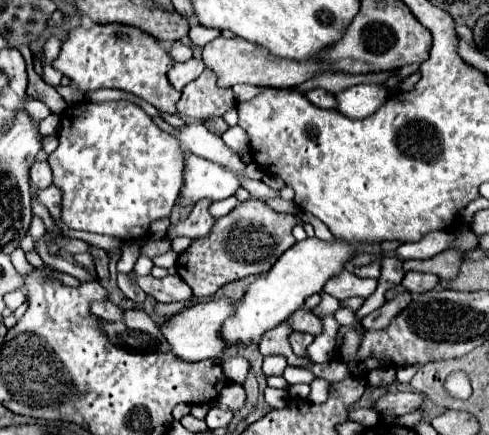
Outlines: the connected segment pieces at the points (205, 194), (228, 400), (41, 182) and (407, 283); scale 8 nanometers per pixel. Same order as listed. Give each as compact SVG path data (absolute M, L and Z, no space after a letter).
M183 153L185 161L185 185L179 197L181 209L193 207L201 199L211 199L211 201L221 201L231 197L239 189L239 179L235 173L201 159L193 153Z
M229 383L227 387L223 387L221 395L217 397L217 401L227 407L227 409L239 409L245 403L245 391L243 387L237 383Z
M37 161L33 163L31 167L31 183L37 185L39 189L45 189L53 183L53 173L51 173L51 167L47 161Z
M409 271L403 279L403 287L413 291L413 293L425 293L425 291L431 291L435 285L439 283L439 277L437 275L431 275L431 273L421 273L421 271Z

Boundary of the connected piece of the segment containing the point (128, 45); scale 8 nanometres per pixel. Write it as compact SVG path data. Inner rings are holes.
M93 23L91 27L71 29L61 45L57 59L53 61L53 69L69 77L75 83L75 87L83 93L105 89L105 87L123 89L149 101L159 111L175 113L177 111L175 103L179 101L181 93L173 91L171 83L167 81L169 67L173 67L173 59L157 39L135 27L127 27L119 23L111 23L111 25Z

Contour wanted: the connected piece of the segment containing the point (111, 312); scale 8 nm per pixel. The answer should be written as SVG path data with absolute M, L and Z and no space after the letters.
M111 301L95 303L95 305L91 307L91 311L93 311L97 317L105 319L105 321L121 321L123 315L125 315L125 309L121 309L119 305L113 305Z

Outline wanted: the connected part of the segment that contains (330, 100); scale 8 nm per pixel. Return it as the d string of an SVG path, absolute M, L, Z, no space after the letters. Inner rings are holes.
M311 89L311 91L307 91L305 97L307 97L311 103L315 103L317 107L321 107L321 109L335 109L335 107L337 107L333 93L329 93L329 91L325 91L325 89Z

